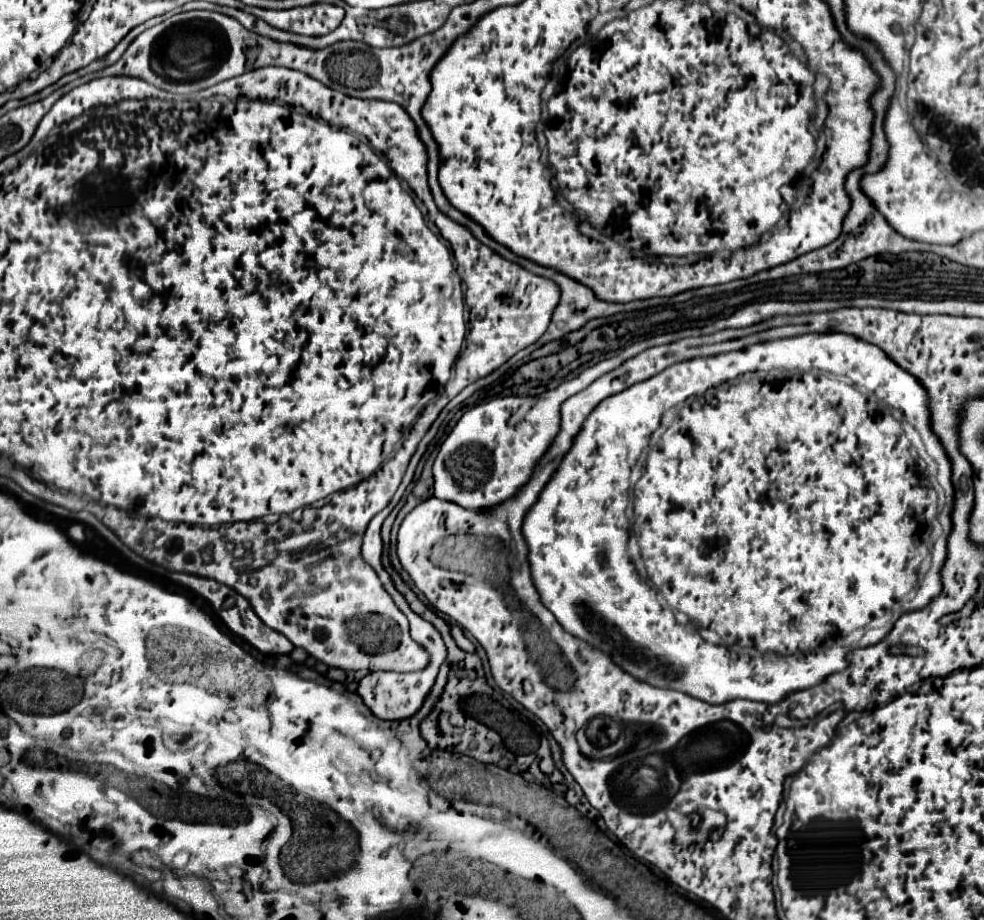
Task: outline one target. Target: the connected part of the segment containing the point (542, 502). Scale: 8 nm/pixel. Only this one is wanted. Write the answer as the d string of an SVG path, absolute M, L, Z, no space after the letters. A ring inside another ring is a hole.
M819 333L819 335L801 335L801 337L791 337L791 339L777 339L769 343L751 345L743 351L723 353L715 357L701 357L695 361L683 361L679 365L673 365L665 373L659 373L659 377L651 377L651 381L643 381L639 385L633 385L631 389L625 389L623 393L617 393L615 397L609 397L607 401L603 401L603 405L599 405L599 409L595 409L595 413L591 413L591 417L587 417L581 433L573 441L571 451L565 455L557 473L551 477L547 487L541 491L537 503L529 509L529 515L525 519L523 535L529 545L530 569L533 571L535 587L541 593L543 605L557 617L557 621L563 625L565 631L569 631L575 637L585 639L593 647L607 653L623 671L627 671L635 679L647 681L649 685L683 691L707 703L725 703L731 699L777 703L783 697L787 697L787 693L791 691L801 691L801 689L809 689L817 685L827 675L843 671L847 665L847 653L851 651L851 649L835 649L823 643L827 643L831 637L837 637L837 635L849 635L851 631L865 627L871 619L874 620L868 624L870 628L882 627L887 621L893 619L895 609L897 609L894 624L902 615L897 601L899 597L903 597L907 591L915 587L917 567L921 565L925 555L927 553L931 555L931 569L939 569L939 565L943 565L943 557L947 553L945 539L952 529L951 512L954 497L951 469L949 469L951 465L937 437L931 433L927 409L929 407L927 407L925 389L907 371L899 369L889 357L883 357L883 351L879 351L875 345L867 345L865 341L855 341L855 337L847 337L843 333ZM727 384L731 384L731 389L719 389L719 385ZM717 389L723 390L723 393L715 397ZM865 394L871 394L878 400L874 400L874 405L867 405L867 401L863 401ZM693 395L702 395L702 398L693 399L693 403L685 405L679 411L677 421L665 431L661 441L649 451L643 479L635 487L635 533L639 535L647 573L657 588L653 589L639 575L637 567L633 565L631 555L627 553L629 519L625 515L625 509L629 503L629 475L639 455L647 449L649 437L659 427L663 413L671 407L681 405ZM657 590L666 599L671 609L659 603ZM887 609L891 609L891 613L879 620L877 617L881 617ZM673 610L687 615L689 623L677 623ZM701 627L719 633L721 643L711 643L703 639L699 633Z

